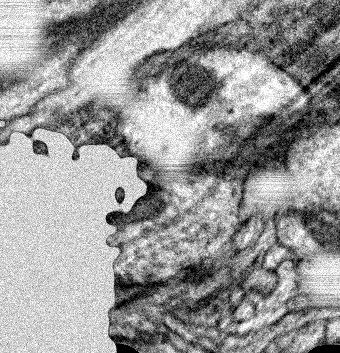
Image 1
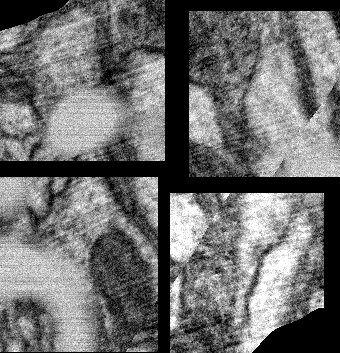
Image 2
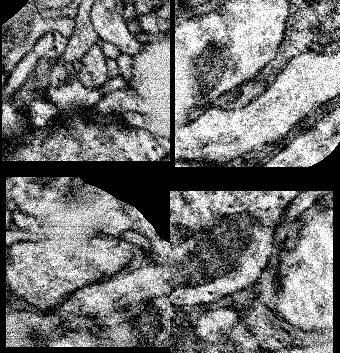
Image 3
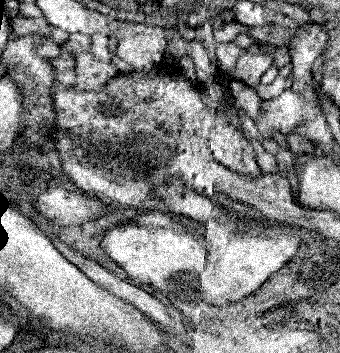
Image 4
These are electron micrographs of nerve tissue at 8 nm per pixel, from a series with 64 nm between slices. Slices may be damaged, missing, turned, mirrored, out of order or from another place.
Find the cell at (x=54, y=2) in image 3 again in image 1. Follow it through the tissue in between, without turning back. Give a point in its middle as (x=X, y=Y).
(x=306, y=337)

